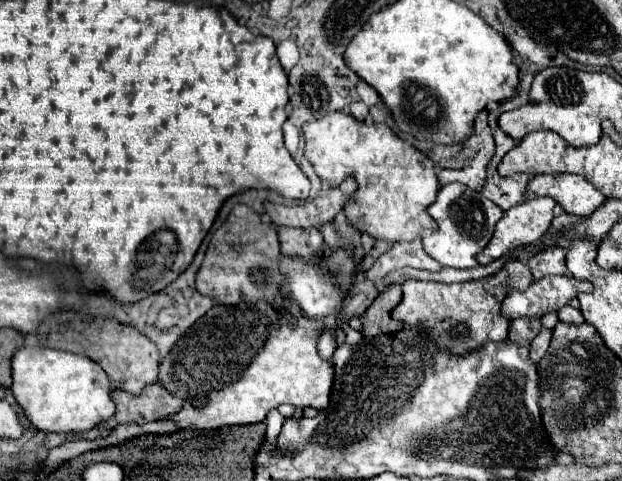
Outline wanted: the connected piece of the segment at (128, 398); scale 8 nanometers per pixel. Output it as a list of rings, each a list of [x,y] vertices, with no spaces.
[[[155,382],[155,384],[149,384],[149,388],[145,388],[141,396],[133,396],[133,394],[123,392],[123,390],[113,390],[113,392],[111,392],[111,398],[113,398],[115,404],[117,404],[117,412],[115,412],[115,416],[113,416],[111,420],[107,420],[107,422],[103,422],[103,424],[87,430],[87,432],[73,434],[73,436],[67,436],[67,434],[47,434],[45,446],[47,446],[47,448],[55,448],[55,446],[59,446],[59,444],[63,444],[63,442],[69,442],[69,440],[81,440],[81,438],[85,438],[85,440],[97,440],[97,438],[105,438],[117,424],[123,424],[123,422],[145,424],[145,422],[153,422],[153,420],[165,420],[165,418],[169,418],[169,416],[177,414],[179,408],[181,408],[181,400],[175,398],[175,396],[171,396],[171,394],[169,394],[163,386],[159,386],[157,382]]]

